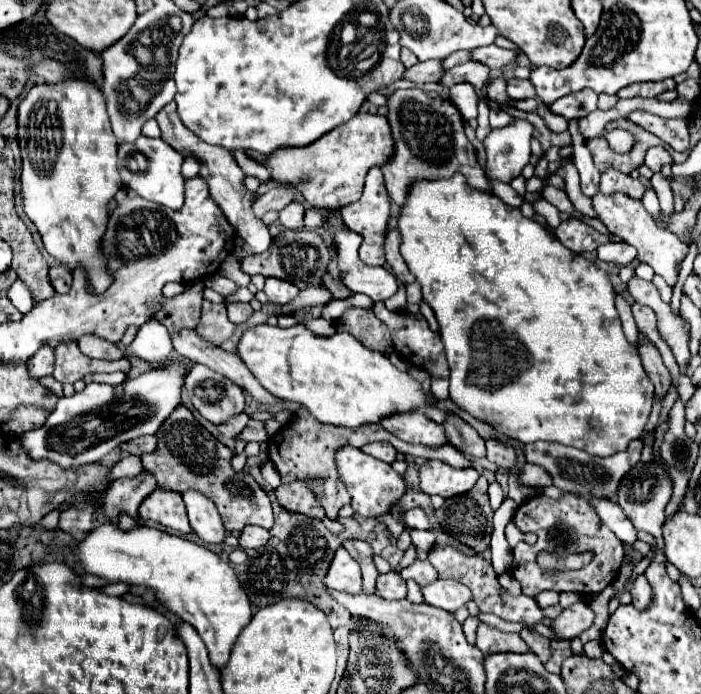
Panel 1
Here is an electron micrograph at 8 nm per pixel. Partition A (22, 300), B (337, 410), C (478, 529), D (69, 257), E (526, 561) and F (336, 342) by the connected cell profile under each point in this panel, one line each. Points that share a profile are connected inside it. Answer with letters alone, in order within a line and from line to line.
A
B F
C
D
E

